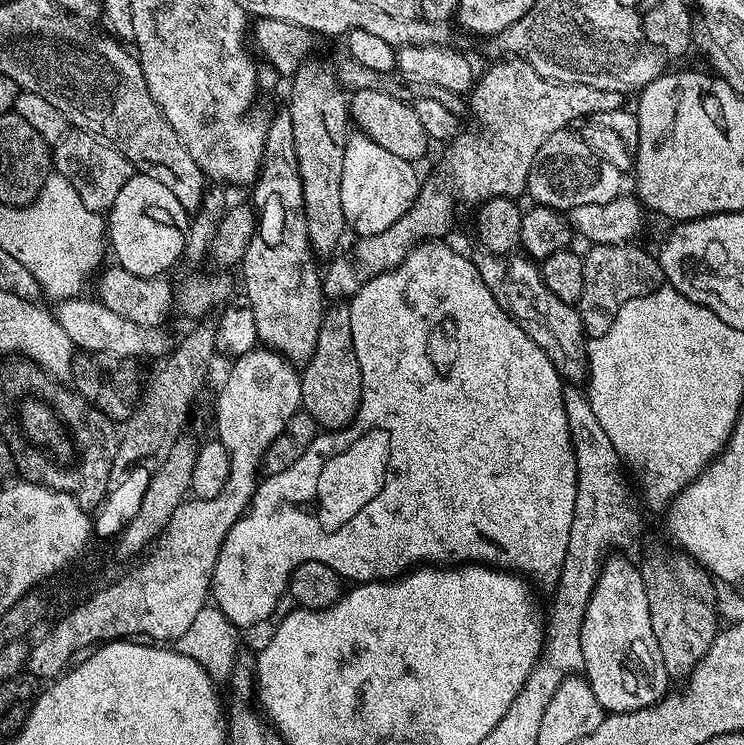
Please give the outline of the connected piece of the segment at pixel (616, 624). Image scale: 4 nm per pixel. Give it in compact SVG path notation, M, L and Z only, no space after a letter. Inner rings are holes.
M609 555L600 569L582 622L582 658L583 675L605 713L648 708L669 691L670 677L650 626L644 579L639 567L624 556Z

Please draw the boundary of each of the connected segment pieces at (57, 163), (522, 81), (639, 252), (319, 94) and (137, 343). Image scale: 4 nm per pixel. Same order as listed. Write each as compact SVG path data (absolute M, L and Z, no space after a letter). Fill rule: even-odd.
M79 130L69 131L54 145L54 168L59 175L64 176L78 190L78 198L83 204L90 206L90 210L104 214L114 206L114 198L122 191L122 186L134 174L133 165L122 153L111 144L93 136L91 132Z
M500 59L504 60L479 73L470 93L470 116L472 112L473 118L480 123L480 129L477 132L461 131L451 139L440 164L440 172L444 176L425 179L408 212L381 233L359 237L357 244L345 256L337 255L331 261L333 264L322 276L324 295L329 301L351 298L366 282L370 282L370 278L397 268L417 242L447 237L456 216L455 200L480 206L485 200L503 196L523 197L534 154L542 150L542 142L546 142L550 134L565 131L575 120L596 118L602 112L625 107L625 97L614 90L560 84L538 74L525 60Z
M593 244L588 248L589 252L583 253L582 298L578 307L584 323L585 337L604 336L606 330L614 326L614 318L618 318L618 310L622 310L626 302L657 292L665 283L659 259L653 253L651 256L646 249L639 248L638 244Z
M305 59L292 73L292 93L288 96L286 110L294 125L294 150L298 154L306 230L310 234L312 251L321 257L331 257L346 233L341 189L343 150L350 135L350 96L338 82L335 67L316 59Z
M86 296L72 297L57 305L54 315L73 347L84 352L106 352L124 359L156 356L163 358L172 351L174 340L166 336L165 329L138 326L136 322L114 313L99 300L88 300ZM93 300L93 301L92 301Z

